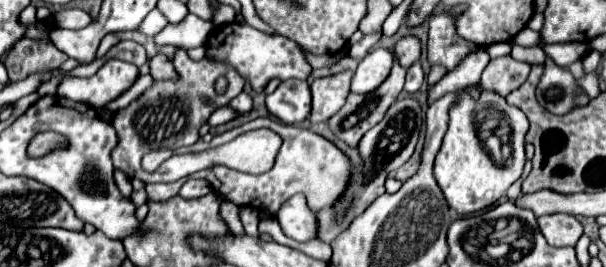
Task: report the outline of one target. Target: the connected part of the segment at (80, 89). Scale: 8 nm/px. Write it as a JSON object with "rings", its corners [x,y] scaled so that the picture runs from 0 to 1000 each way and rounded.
{"rings":[[[183,217],[150,292],[114,292],[97,262],[91,262],[87,285],[101,285],[94,360],[167,404],[203,352],[223,307],[229,270],[226,247]]]}

